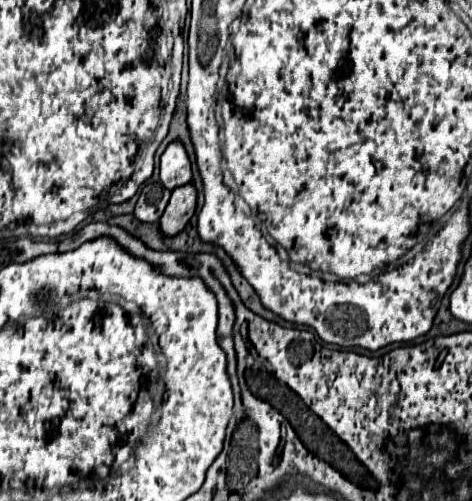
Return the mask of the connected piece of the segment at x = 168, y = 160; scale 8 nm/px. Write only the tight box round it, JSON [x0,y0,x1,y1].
[160,142,192,190]

